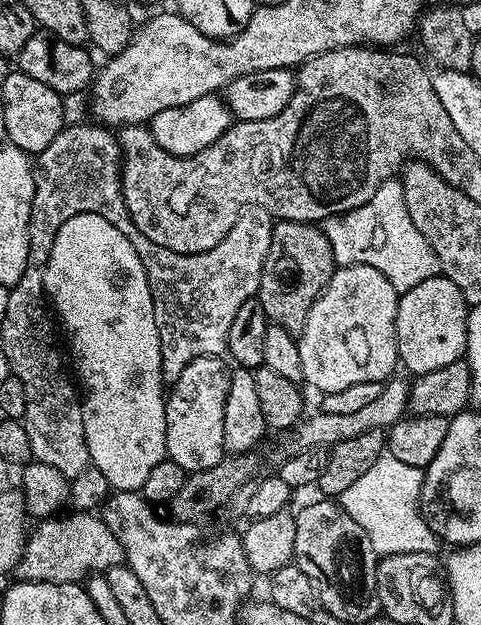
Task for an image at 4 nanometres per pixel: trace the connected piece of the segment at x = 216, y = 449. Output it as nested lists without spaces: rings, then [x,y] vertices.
[[[221,357],[197,358],[180,372],[166,400],[166,458],[187,472],[212,468],[224,456],[224,406],[230,370]]]

